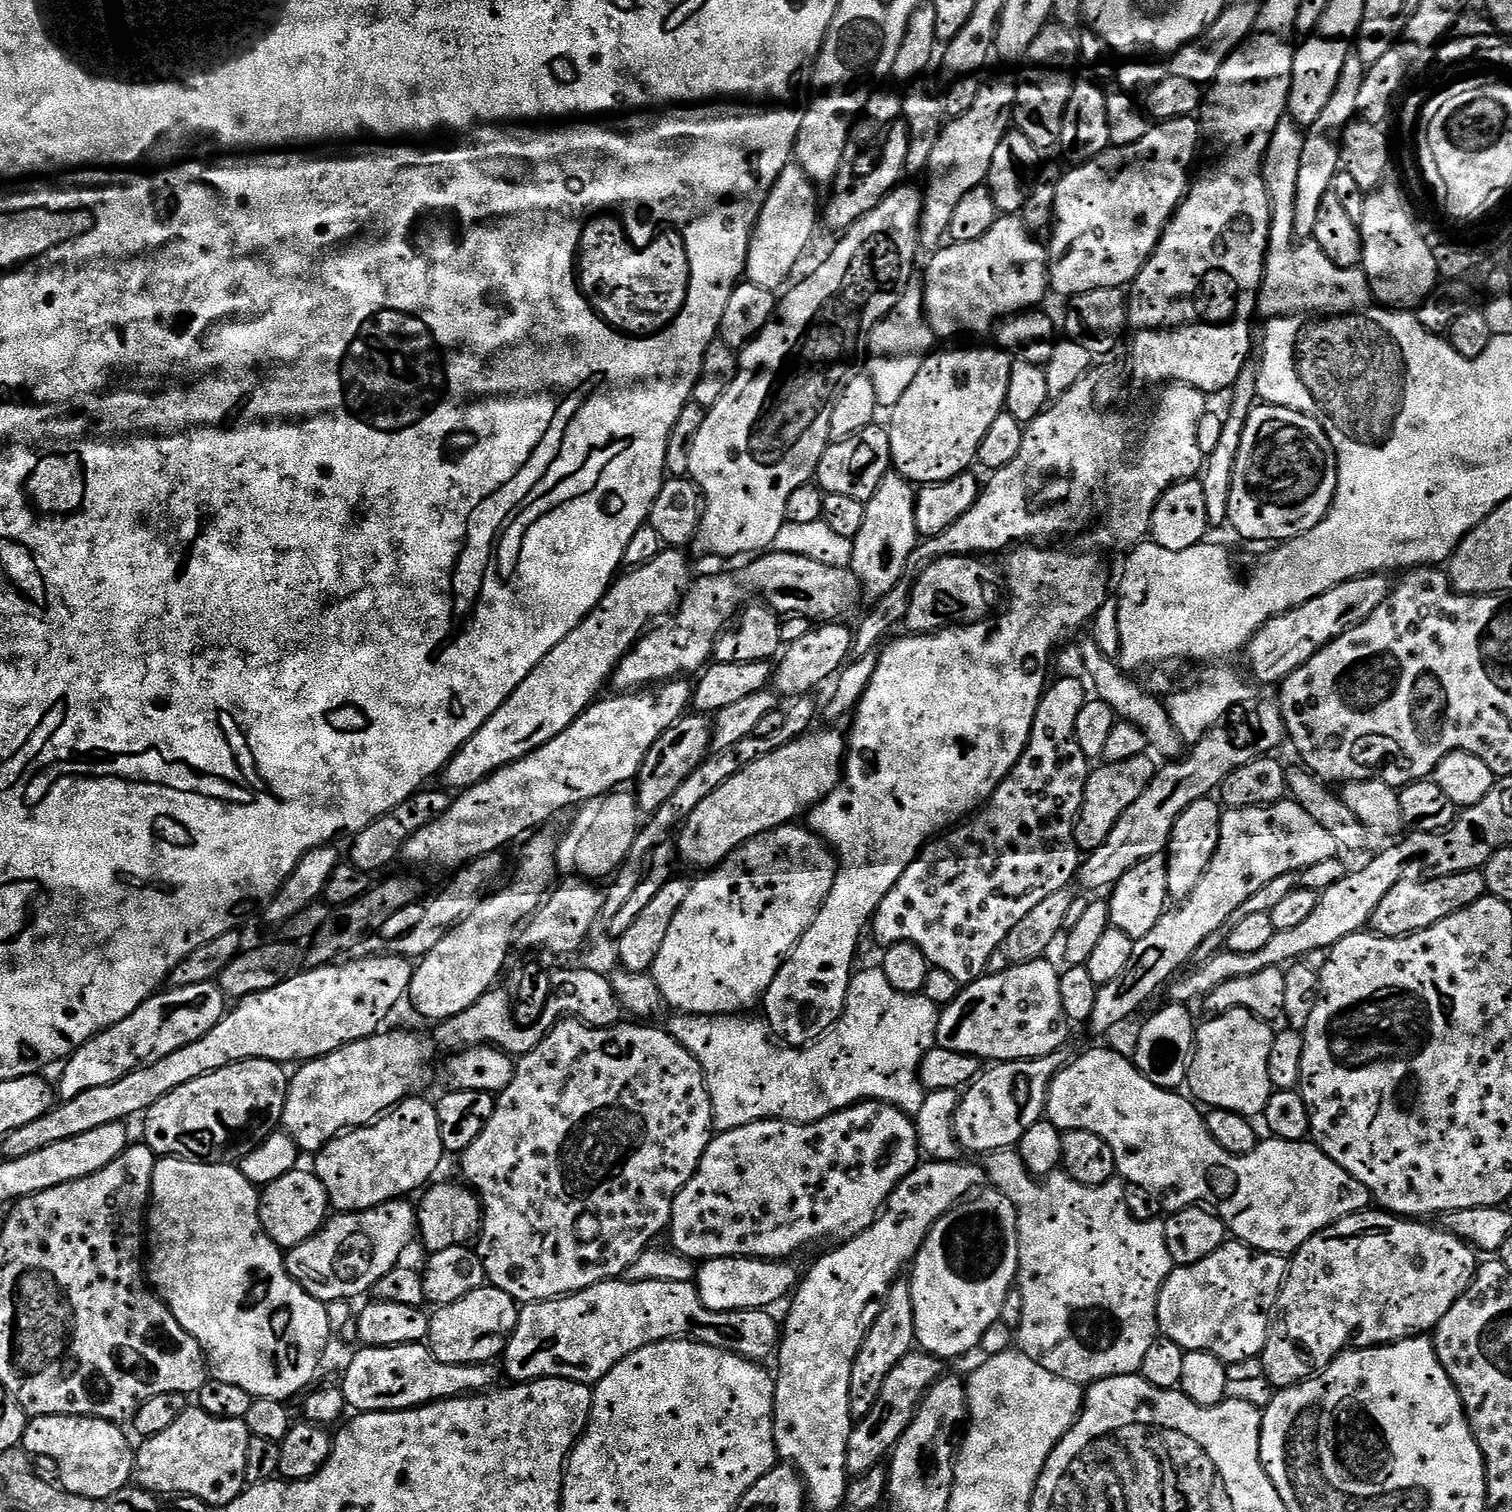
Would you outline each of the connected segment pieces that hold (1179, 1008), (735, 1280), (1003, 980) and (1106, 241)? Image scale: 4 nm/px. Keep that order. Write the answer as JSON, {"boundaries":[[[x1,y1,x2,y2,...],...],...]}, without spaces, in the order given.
{"boundaries":[[[1175,1002,1165,1003,1161,1012,1156,1012,1140,1028,1140,1037,1136,1040,1136,1069,1154,1086,1169,1090,1180,1090,1185,1087,1192,1057,1196,1050,1197,1021,1192,1021,1189,1009]],[[723,1256,722,1258,714,1258,713,1260,705,1260,703,1263,699,1265,696,1278,695,1285,698,1290,698,1294,702,1298,702,1302,709,1308,710,1310,714,1310,715,1312,751,1312,753,1310,768,1310,773,1306,771,1304,776,1304,780,1299,785,1296,785,1298,791,1297,793,1293,795,1293,800,1281,802,1279,801,1273,796,1273,796,1268,792,1265,792,1262,789,1262,787,1259,782,1260,757,1260,750,1256]],[[1041,958,1013,963,1005,972,994,972,961,987,958,998,943,1005,936,1044,984,1062,1033,1060,1065,1047,1070,1021,1062,1010,1058,968,1048,958]],[[1196,116,1162,120,1149,127,1142,142,1121,148,1109,147,1098,158,1069,167,1056,184,1054,219,1047,237,1049,240,1046,240,1051,291,1071,298,1090,290,1131,285,1158,246,1164,228,1172,220,1176,208,1188,194,1188,171,1196,160,1200,144,1202,145,1202,133]]]}

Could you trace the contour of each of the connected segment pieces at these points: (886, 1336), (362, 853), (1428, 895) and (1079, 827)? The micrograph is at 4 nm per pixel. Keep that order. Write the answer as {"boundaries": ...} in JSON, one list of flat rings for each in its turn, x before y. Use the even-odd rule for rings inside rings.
{"boundaries":[[[901,1278,888,1291,886,1302,874,1320,874,1326,866,1334,858,1354,854,1358,854,1370,850,1370,850,1410,853,1417,859,1418,870,1414,874,1402,878,1402,878,1394,882,1394,882,1386,890,1375,890,1370,906,1358,906,1354,917,1347,914,1330,914,1298,912,1285]],[[421,790,415,792,410,798,406,798,406,802,394,806,394,810,382,814,382,818,378,818,370,826,366,826,366,830,355,833,351,837,351,864,358,866,358,870,375,874,375,872,382,871,383,868,390,867,396,859,399,861,408,839,414,834,418,834,418,830,422,830,422,826,426,826,430,822,442,818,442,814,446,814,446,810,450,810,453,797,447,791,428,791]],[[1483,871,1459,872,1449,876,1433,876,1419,880,1403,880,1386,893,1386,898,1378,902,1370,921,1371,931,1377,936,1409,936,1412,932,1421,932,1442,918,1450,918,1458,910,1470,906,1486,895,1488,887]],[[1145,754,1136,758,1126,758,1126,762,1101,763,1101,768,1093,767,1088,774,1086,790,1082,798,1080,815,1075,826,1076,847,1085,853,1093,852,1114,830,1118,818,1142,798,1142,794,1150,786,1150,782,1156,777,1158,764,1151,760,1151,755]]]}

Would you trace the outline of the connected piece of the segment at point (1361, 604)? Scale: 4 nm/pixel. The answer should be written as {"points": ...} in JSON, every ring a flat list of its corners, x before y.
{"points":[[1384,574,1359,576,1353,580,1342,582,1326,594,1318,594,1318,598,1310,598,1310,602,1302,602,1289,612,1270,618,1252,635,1252,641,1246,649,1248,668,1252,676,1260,684,1279,685,1287,676,1294,674,1298,666,1310,662,1318,650,1322,650,1334,638,1346,634,1354,626,1366,622,1382,602,1390,595,1390,580]]}

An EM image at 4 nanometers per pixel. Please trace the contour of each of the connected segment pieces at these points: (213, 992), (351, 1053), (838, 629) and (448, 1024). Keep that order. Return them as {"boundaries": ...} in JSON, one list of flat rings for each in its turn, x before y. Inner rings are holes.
{"boundaries":[[[216,982,185,988,169,987,157,992,142,1002,130,1018,122,1018,122,1022,111,1024,68,1057,63,1065,64,1073,60,1076,60,1088,58,1084,59,1099,78,1098,78,1094,86,1090,110,1086,110,1082,118,1082,118,1078,126,1078,126,1074,134,1070,162,1062,162,1058,174,1054,174,1050,182,1050,182,1046,198,1042,202,1034,214,1030,225,1011,226,997]],[[384,1030,375,1036,367,1036,364,1040,342,1046,325,1056,319,1056,316,1060,301,1063,295,1069,296,1076,294,1072,288,1082,288,1097,282,1121,283,1131,294,1138,301,1153,320,1152,340,1133,362,1128,380,1119,385,1112,391,1112,396,1105,413,1095,419,1089,416,1087,428,1076,428,1059,431,1056,432,1052,422,1037,415,1036,412,1032]],[[844,622,821,623,815,630,808,632,806,638,798,638,798,642,783,649,784,661,775,665,771,687,784,698,797,698,815,693,814,690,819,684,827,685,849,663,853,635,853,629,847,628]],[[493,987,491,992,482,994,482,998,478,998,478,1002,470,1006,470,1010,462,1010,462,1014,435,1025,436,1040,448,1051,448,1054,455,1054,465,1048,491,1046,499,1048,500,1051,508,1053,513,1058,519,1058,534,1047,531,1030,523,1028,512,1017,513,993,511,996,506,989,500,987]]]}

